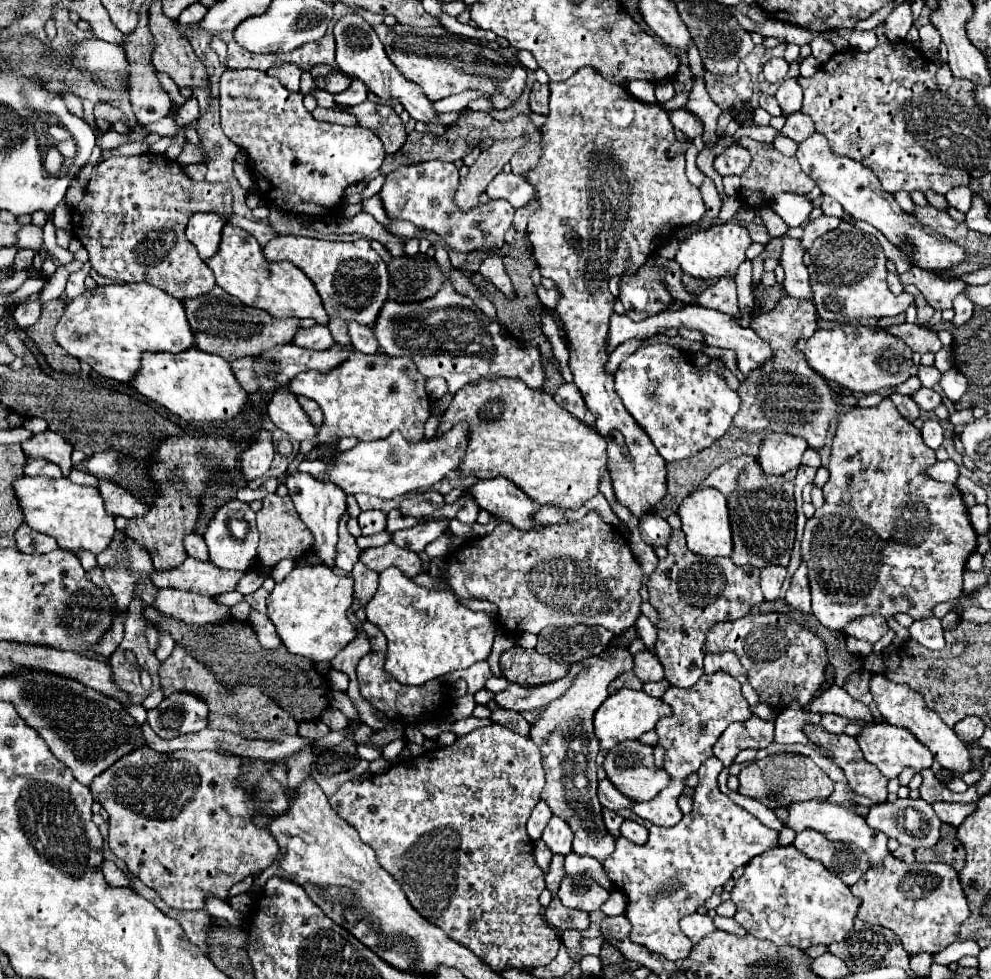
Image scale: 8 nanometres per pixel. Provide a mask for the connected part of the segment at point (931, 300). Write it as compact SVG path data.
M911 267L907 273L901 275L901 283L903 285L915 285L925 301L933 307L933 309L951 309L951 303L953 299L963 291L965 283L961 279L957 281L945 281L941 279L939 275L931 275L931 273L925 273L923 269L917 269L917 267Z

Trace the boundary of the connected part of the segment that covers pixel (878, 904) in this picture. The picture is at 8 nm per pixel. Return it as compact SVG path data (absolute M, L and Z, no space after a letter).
M889 855L885 865L869 869L851 891L863 901L857 917L871 925L891 929L909 955L939 953L957 941L961 923L969 917L967 899L959 885L959 875L941 863L905 863Z

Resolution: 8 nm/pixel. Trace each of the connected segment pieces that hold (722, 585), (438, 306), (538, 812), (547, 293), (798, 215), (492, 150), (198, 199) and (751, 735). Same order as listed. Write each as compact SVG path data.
M673 529L667 557L649 575L649 603L659 613L659 635L655 653L665 667L665 679L673 687L689 689L703 675L705 633L719 621L735 621L763 601L759 569L753 565L737 567L729 557L701 557L687 549L681 529Z
M445 281L443 287L437 291L435 297L427 299L427 301L419 301L419 303L395 303L395 301L387 301L375 321L375 337L381 345L381 349L387 355L405 355L409 359L413 359L419 365L419 373L425 377L443 377L449 385L449 391L435 401L435 405L439 405L437 409L431 411L431 415L435 415L435 411L445 413L445 409L451 405L453 395L467 383L477 383L479 379L499 379L499 377L511 377L511 379L521 379L525 385L537 389L543 385L543 367L541 367L541 359L539 359L539 349L535 345L523 345L519 347L519 343L497 323L491 321L485 313L481 313L473 301L465 295L459 295L453 291L451 283Z
M539 801L539 803L535 805L529 821L527 821L527 833L529 833L529 837L531 837L533 841L541 839L541 833L543 833L545 825L549 823L551 817L553 817L553 813L551 813L549 805L547 805L545 801Z
M535 285L535 289L544 307L554 309L560 297L557 289L546 289L542 285Z
M779 193L771 199L769 205L783 221L787 221L789 227L801 227L803 223L807 223L807 215L813 209L811 201L807 201L803 195L793 193Z
M515 137L515 139L503 139L493 141L489 149L481 151L475 163L469 167L469 173L459 179L459 187L455 193L455 205L461 211L469 211L479 205L479 195L485 193L485 187L489 181L501 173L503 165L509 163L511 155L517 153L525 145L527 137Z
M145 153L135 157L111 157L93 167L91 179L85 187L85 195L77 207L71 209L73 235L89 251L93 269L109 279L125 283L149 283L171 297L187 299L209 293L215 287L213 271L199 259L197 249L187 241L185 227L195 213L215 213L225 221L231 219L233 195L227 183L193 181L185 175L177 161L161 157L157 153Z
M753 715L743 723L729 725L713 745L713 755L723 761L723 767L731 767L739 751L749 747L769 747L773 741L773 723L775 721L763 721L757 715Z

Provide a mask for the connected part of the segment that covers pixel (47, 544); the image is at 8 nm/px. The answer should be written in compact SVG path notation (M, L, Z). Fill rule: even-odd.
M25 523L17 529L15 541L17 541L19 551L21 553L27 553L27 555L45 555L45 553L55 551L59 547L53 537L43 535L43 533L37 533L37 531L29 529Z

